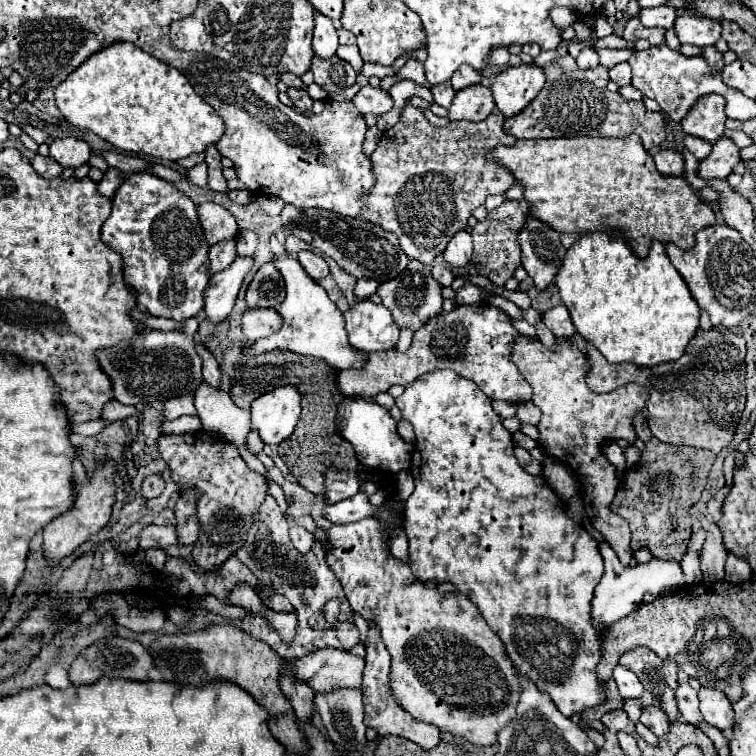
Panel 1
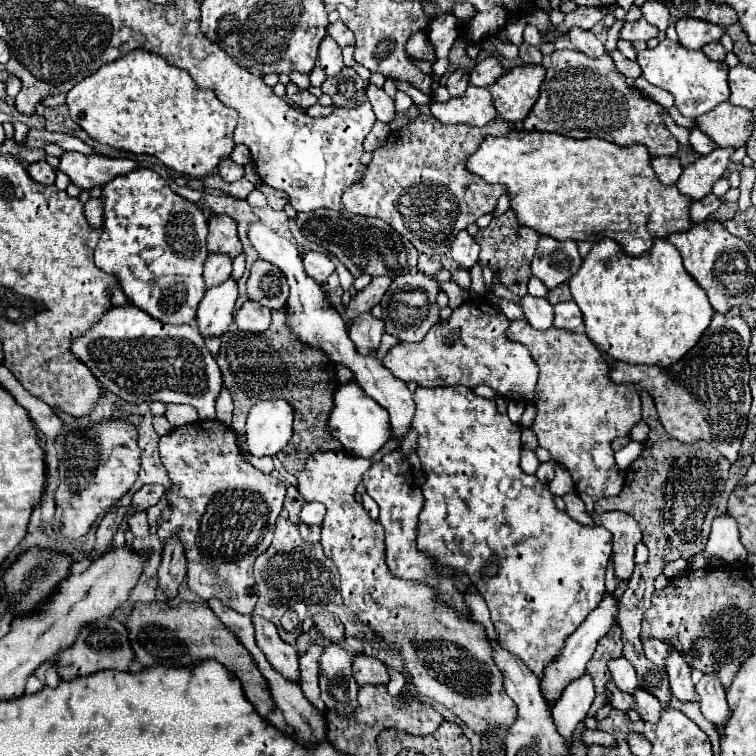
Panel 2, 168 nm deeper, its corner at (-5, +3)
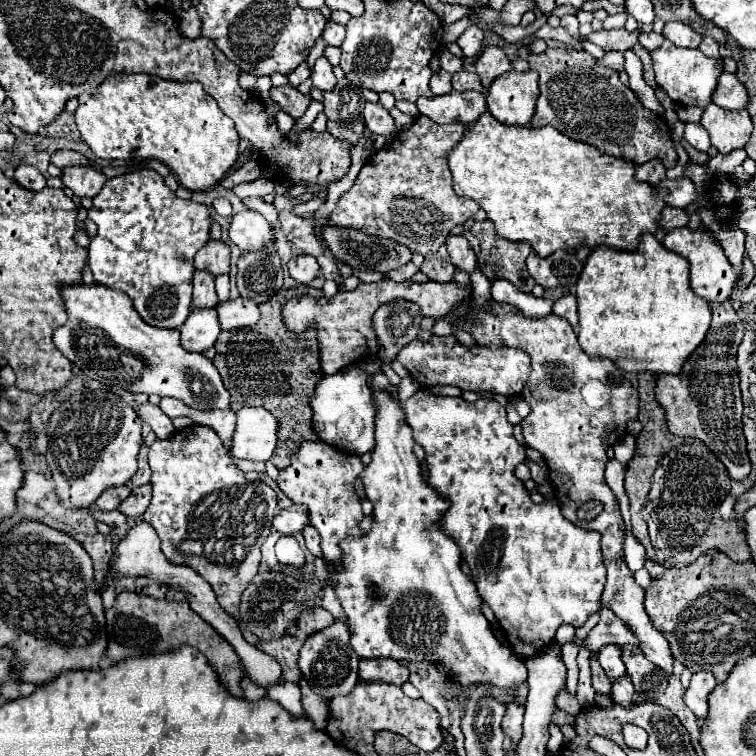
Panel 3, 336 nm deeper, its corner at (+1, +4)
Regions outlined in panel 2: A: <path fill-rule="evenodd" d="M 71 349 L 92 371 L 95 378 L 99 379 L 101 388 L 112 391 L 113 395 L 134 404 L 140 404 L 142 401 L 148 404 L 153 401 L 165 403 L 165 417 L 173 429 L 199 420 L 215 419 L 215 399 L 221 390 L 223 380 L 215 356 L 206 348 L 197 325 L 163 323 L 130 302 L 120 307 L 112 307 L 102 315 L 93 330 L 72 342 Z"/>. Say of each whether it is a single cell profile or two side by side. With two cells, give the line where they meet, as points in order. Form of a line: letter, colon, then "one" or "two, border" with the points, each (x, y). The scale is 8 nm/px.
A: two, border (166, 404), (170, 402), (190, 404), (196, 410), (199, 419)

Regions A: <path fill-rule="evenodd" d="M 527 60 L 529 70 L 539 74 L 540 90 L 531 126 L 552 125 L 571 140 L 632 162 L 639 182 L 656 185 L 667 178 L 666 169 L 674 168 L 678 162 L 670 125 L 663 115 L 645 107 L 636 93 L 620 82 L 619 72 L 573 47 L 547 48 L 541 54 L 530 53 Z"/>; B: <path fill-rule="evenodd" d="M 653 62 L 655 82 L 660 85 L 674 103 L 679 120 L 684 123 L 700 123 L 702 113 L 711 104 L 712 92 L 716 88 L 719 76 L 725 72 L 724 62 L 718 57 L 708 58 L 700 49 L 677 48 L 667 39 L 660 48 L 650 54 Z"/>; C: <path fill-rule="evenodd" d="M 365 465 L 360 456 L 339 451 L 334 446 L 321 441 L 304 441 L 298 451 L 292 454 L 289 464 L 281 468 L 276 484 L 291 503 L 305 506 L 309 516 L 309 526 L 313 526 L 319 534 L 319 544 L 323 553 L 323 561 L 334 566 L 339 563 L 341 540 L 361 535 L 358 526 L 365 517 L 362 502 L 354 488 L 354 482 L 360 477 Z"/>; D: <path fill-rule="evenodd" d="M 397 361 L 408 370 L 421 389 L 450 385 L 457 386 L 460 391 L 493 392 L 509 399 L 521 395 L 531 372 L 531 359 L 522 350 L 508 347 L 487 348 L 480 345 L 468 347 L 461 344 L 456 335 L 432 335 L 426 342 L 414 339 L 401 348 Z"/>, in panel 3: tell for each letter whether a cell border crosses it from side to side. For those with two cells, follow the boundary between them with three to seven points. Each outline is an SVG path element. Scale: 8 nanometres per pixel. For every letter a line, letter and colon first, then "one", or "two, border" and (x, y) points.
A: two, border (635, 165), (643, 164), (656, 158), (667, 168)
B: two, border (677, 105), (697, 105), (704, 109)
C: one
D: one

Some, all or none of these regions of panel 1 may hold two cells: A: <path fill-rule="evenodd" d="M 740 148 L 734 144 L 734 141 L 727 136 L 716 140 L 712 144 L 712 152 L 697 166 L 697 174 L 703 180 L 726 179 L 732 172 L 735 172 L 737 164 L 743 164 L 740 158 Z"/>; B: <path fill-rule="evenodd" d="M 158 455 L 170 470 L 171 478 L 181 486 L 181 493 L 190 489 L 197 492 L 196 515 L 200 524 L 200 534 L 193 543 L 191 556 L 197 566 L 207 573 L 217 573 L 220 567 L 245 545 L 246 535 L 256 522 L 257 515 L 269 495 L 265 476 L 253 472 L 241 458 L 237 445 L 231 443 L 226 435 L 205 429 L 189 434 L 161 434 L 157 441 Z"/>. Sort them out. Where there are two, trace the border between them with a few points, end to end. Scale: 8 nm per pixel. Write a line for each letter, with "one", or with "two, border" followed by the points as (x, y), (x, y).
A: one
B: one

